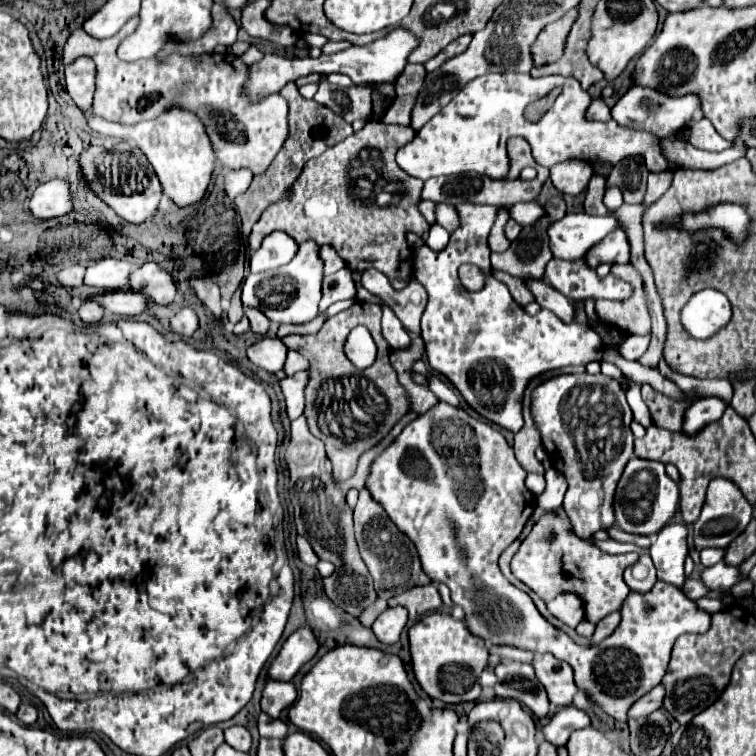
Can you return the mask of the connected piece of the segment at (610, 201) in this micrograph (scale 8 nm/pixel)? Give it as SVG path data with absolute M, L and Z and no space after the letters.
M608 188L606 190L606 194L604 194L604 204L606 204L606 208L608 210L618 210L620 206L622 206L622 196L620 196L620 192L616 192L616 188Z

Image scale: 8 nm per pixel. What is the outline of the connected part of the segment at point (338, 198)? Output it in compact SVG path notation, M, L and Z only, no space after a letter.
M368 120L366 126L364 126L360 132L354 132L352 136L348 136L346 140L342 140L340 144L328 148L322 156L308 160L308 162L304 164L302 174L300 174L300 176L296 178L296 182L286 190L286 194L284 194L278 202L272 202L272 204L262 212L260 220L254 224L252 234L250 234L250 252L256 252L256 250L258 250L260 242L266 238L268 232L274 232L274 230L280 228L280 230L284 230L286 234L290 234L296 242L316 240L320 246L322 246L322 244L330 244L330 246L334 246L334 248L338 250L338 254L348 262L350 268L378 268L380 272L388 274L390 280L392 280L392 278L410 278L410 274L412 274L412 250L410 250L408 244L406 244L406 232L424 234L424 232L428 232L430 224L424 220L424 216L422 216L420 210L418 210L418 204L420 204L420 200L422 200L420 194L422 194L422 186L424 186L424 182L418 180L418 178L414 178L414 176L410 176L410 174L406 174L406 172L396 164L394 156L396 156L398 148L402 148L404 144L408 144L414 136L416 136L416 130L414 130L412 126L398 126L398 124L384 124L382 120Z

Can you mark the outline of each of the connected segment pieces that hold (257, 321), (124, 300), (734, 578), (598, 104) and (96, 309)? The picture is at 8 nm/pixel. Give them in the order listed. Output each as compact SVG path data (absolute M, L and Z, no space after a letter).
M248 306L248 308L246 308L246 316L248 316L248 320L250 320L252 332L256 332L256 334L266 334L266 332L268 332L270 320L268 320L268 318L258 310L258 308Z
M118 290L118 292L110 292L104 296L96 298L108 312L118 314L118 316L138 316L144 314L150 306L150 300L140 294L140 292L132 292L132 290Z
M724 560L702 572L702 582L710 590L730 590L734 584L742 582L742 572L738 566L728 566Z
M602 98L600 100L594 100L590 104L586 116L588 116L588 120L610 120L612 118L610 116L610 108L608 108L608 104Z
M88 298L88 300L82 302L78 314L80 314L82 322L94 324L94 322L100 322L100 318L102 318L102 314L104 314L104 308L102 308L94 298Z

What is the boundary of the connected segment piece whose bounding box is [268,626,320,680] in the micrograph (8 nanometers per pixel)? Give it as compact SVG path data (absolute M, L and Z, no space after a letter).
M310 626L298 628L284 642L280 654L276 656L276 660L272 662L272 666L268 670L268 678L292 680L298 674L298 670L316 656L318 648L320 648L320 644L318 644L312 628Z

